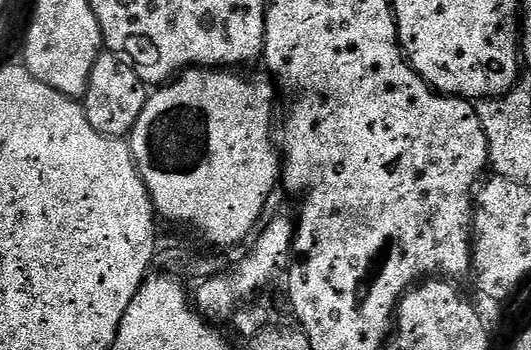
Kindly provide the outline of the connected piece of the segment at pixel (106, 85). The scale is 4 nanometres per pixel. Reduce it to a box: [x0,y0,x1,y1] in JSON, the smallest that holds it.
[82,50,149,138]

